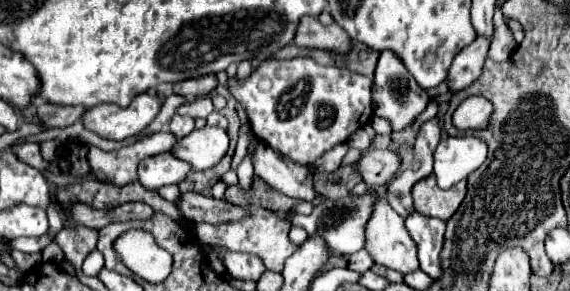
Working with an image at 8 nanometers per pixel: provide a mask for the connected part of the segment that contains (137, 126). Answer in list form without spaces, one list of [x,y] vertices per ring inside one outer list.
[[[147,91],[139,93],[129,107],[103,103],[87,109],[83,115],[83,125],[105,139],[123,141],[127,137],[139,135],[159,115],[161,107],[161,97],[153,91]]]

